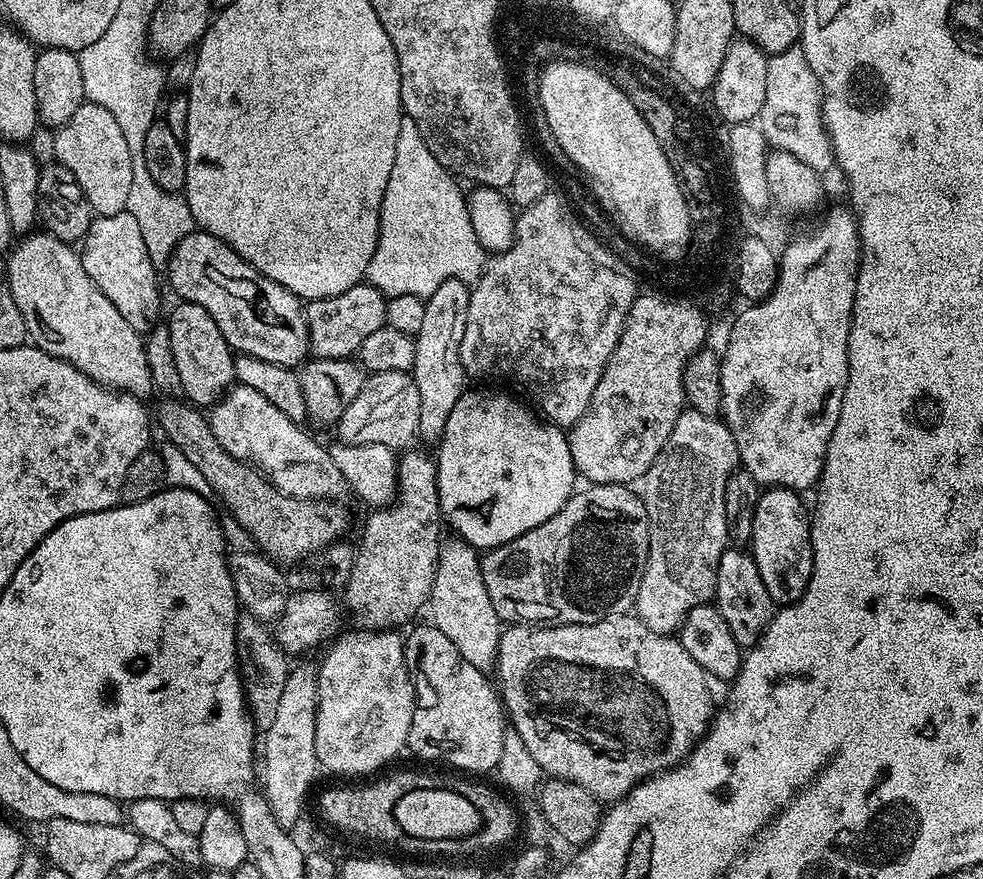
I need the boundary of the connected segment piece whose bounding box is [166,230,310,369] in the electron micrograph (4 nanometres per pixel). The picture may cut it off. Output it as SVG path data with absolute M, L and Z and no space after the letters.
M193 230L173 250L166 275L181 301L202 306L214 318L233 353L295 369L309 359L308 318L300 297L263 276L226 242L203 230Z

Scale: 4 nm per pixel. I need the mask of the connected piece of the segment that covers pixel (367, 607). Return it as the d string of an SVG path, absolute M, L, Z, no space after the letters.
M408 450L399 457L396 465L396 478L398 487L396 489L395 501L379 510L369 511L367 514L368 521L364 524L364 533L360 536L358 547L356 551L356 561L353 564L353 572L347 584L342 589L342 595L346 603L352 607L352 612L356 615L357 625L363 626L368 630L396 630L404 624L416 611L423 609L427 605L428 597L432 594L432 587L434 586L434 578L438 570L438 554L440 553L440 546L442 543L442 535L440 536L440 524L442 528L442 517L440 514L440 495L438 494L438 486L436 485L436 462L431 455L427 456L424 452L412 452Z

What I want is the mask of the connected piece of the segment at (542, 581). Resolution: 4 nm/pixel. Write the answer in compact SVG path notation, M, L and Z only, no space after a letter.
M592 484L585 492L573 491L572 497L554 514L554 518L546 518L542 526L534 526L526 534L506 542L502 546L485 551L480 558L482 582L486 582L486 594L490 594L490 602L494 602L494 610L498 610L498 618L502 622L539 622L544 626L553 624L593 624L611 616L622 616L633 611L638 598L638 586L642 586L642 574L646 570L648 557L648 515L643 499L632 493L631 487L623 484Z

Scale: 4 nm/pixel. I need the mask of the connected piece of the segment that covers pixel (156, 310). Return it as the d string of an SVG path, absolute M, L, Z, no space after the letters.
M125 210L109 216L96 216L90 222L90 230L86 230L78 251L82 266L86 266L90 282L94 282L98 290L102 290L102 294L106 294L110 302L114 302L114 310L118 310L118 314L122 314L122 318L126 318L126 322L130 322L130 326L134 326L136 332L147 334L161 323L160 284L156 281L158 270L150 262L150 254L146 254L146 242L142 242L142 230L138 230L134 214Z

